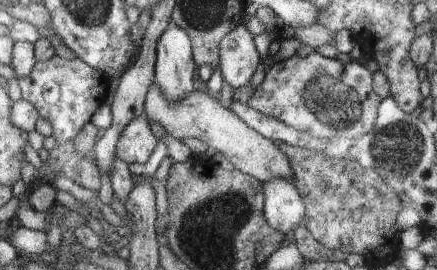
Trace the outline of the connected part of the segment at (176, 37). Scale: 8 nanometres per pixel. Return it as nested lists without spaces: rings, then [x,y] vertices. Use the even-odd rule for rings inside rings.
[[[170,24],[155,49],[155,84],[174,102],[199,87],[197,75],[188,34],[176,24]]]

